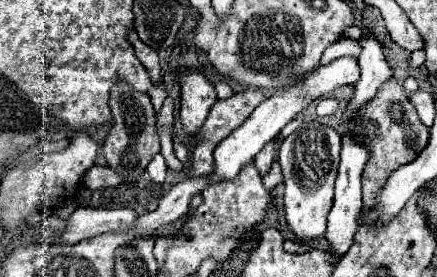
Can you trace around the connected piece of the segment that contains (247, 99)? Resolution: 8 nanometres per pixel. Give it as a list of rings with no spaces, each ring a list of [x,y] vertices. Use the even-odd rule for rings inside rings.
[[[246,90],[234,94],[228,100],[218,100],[212,106],[204,126],[200,128],[196,150],[192,152],[192,176],[206,176],[214,170],[212,152],[216,144],[224,140],[234,128],[238,128],[248,118],[248,114],[266,98],[268,94],[264,94],[264,90]]]

